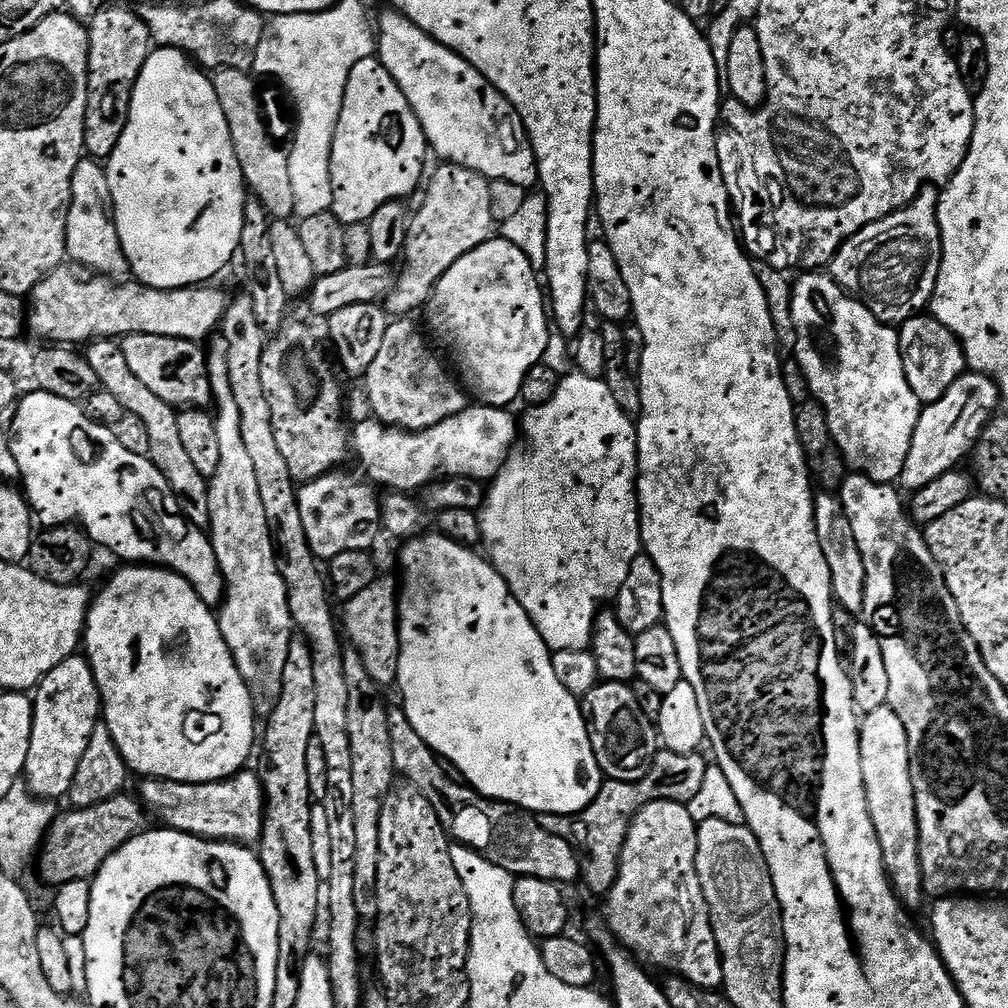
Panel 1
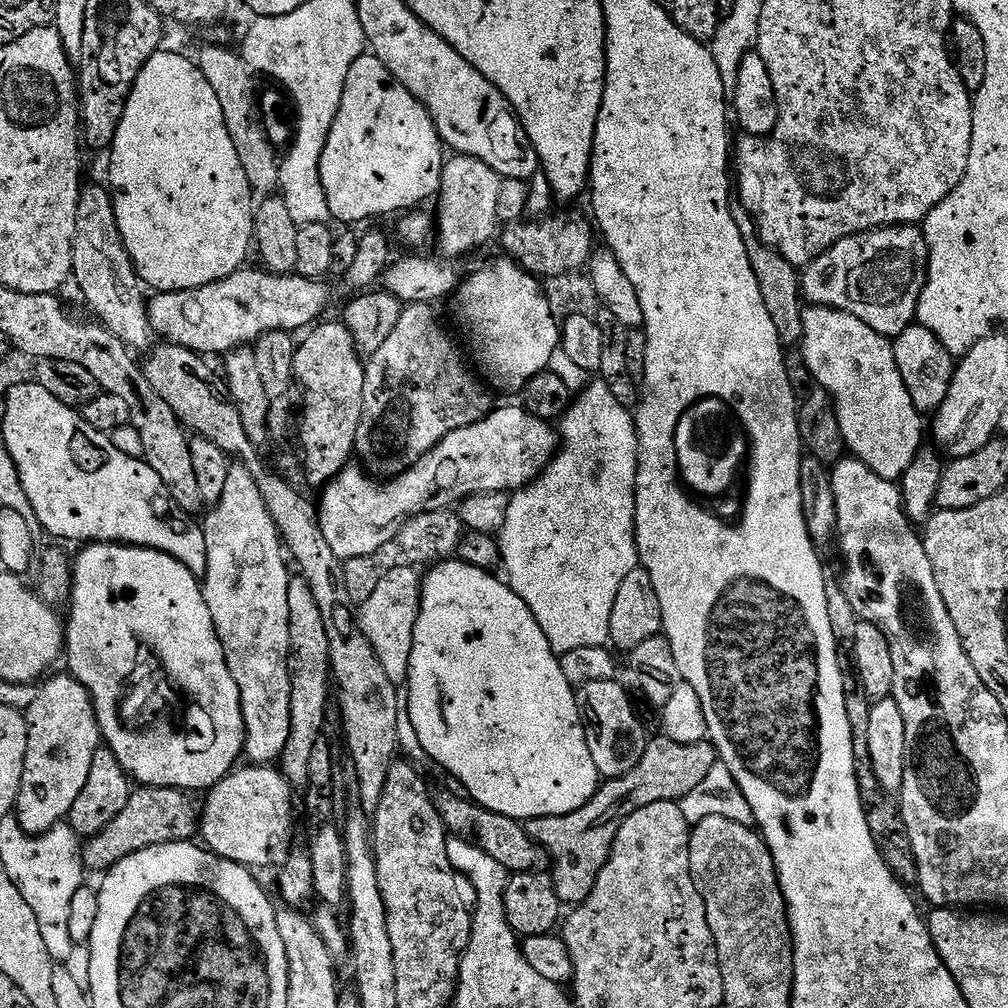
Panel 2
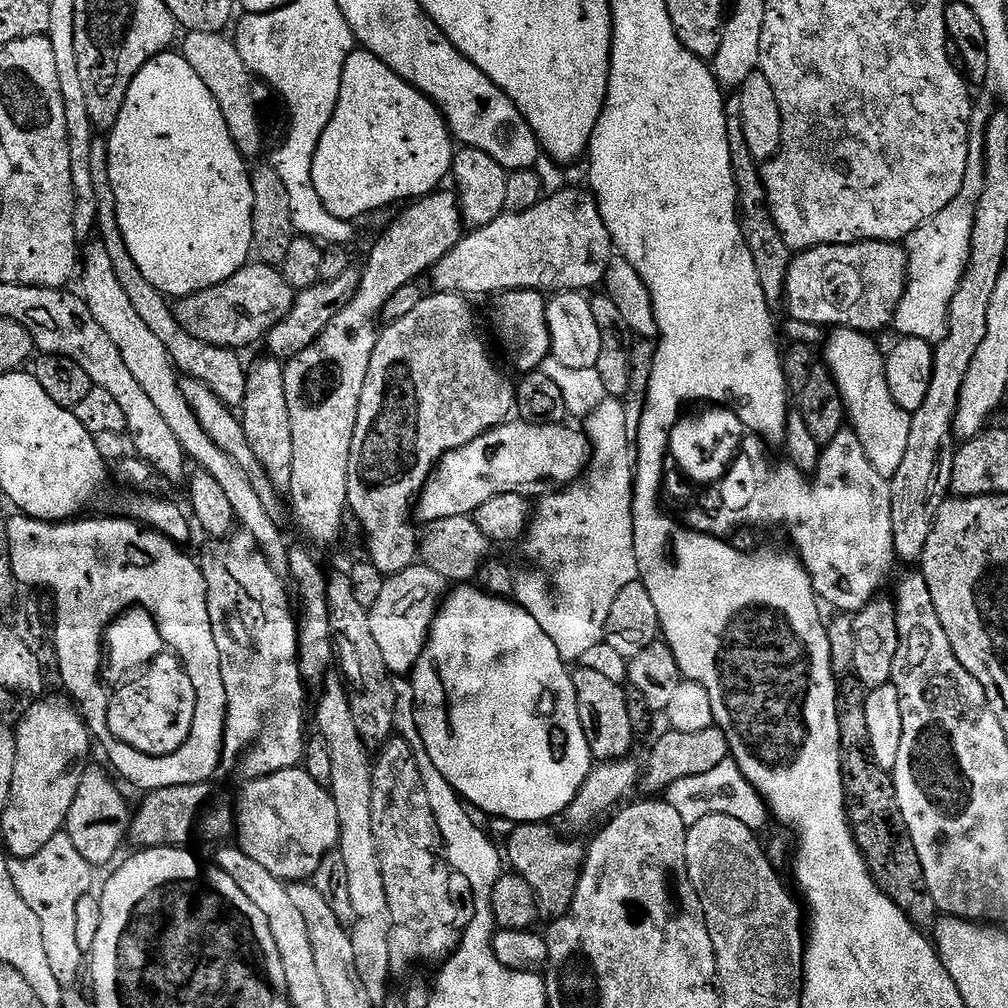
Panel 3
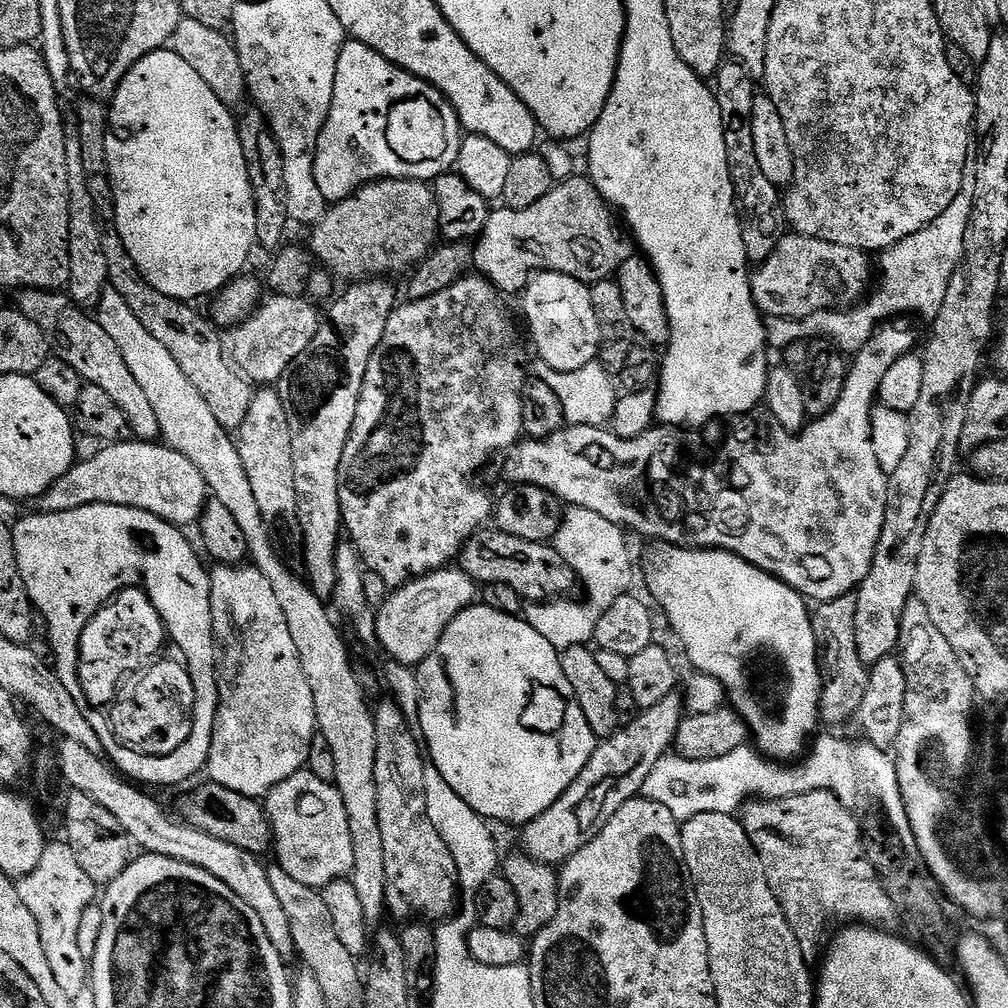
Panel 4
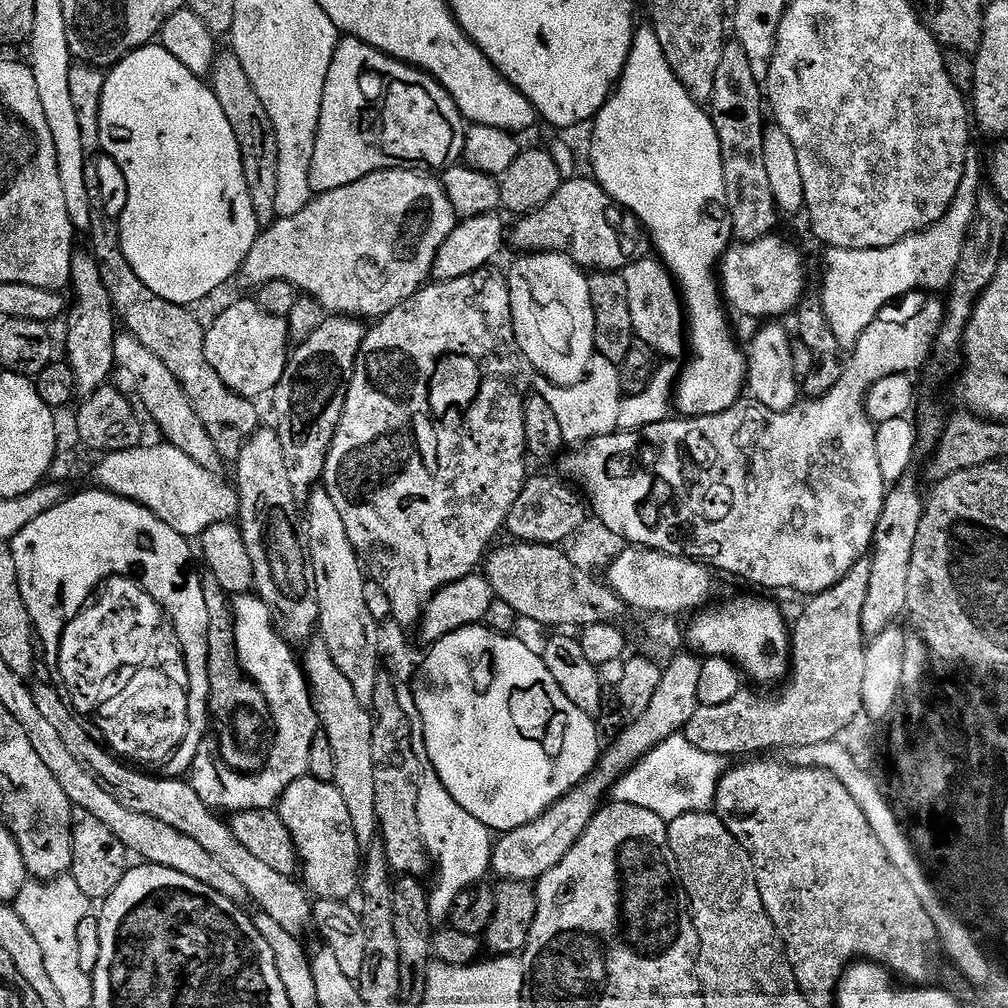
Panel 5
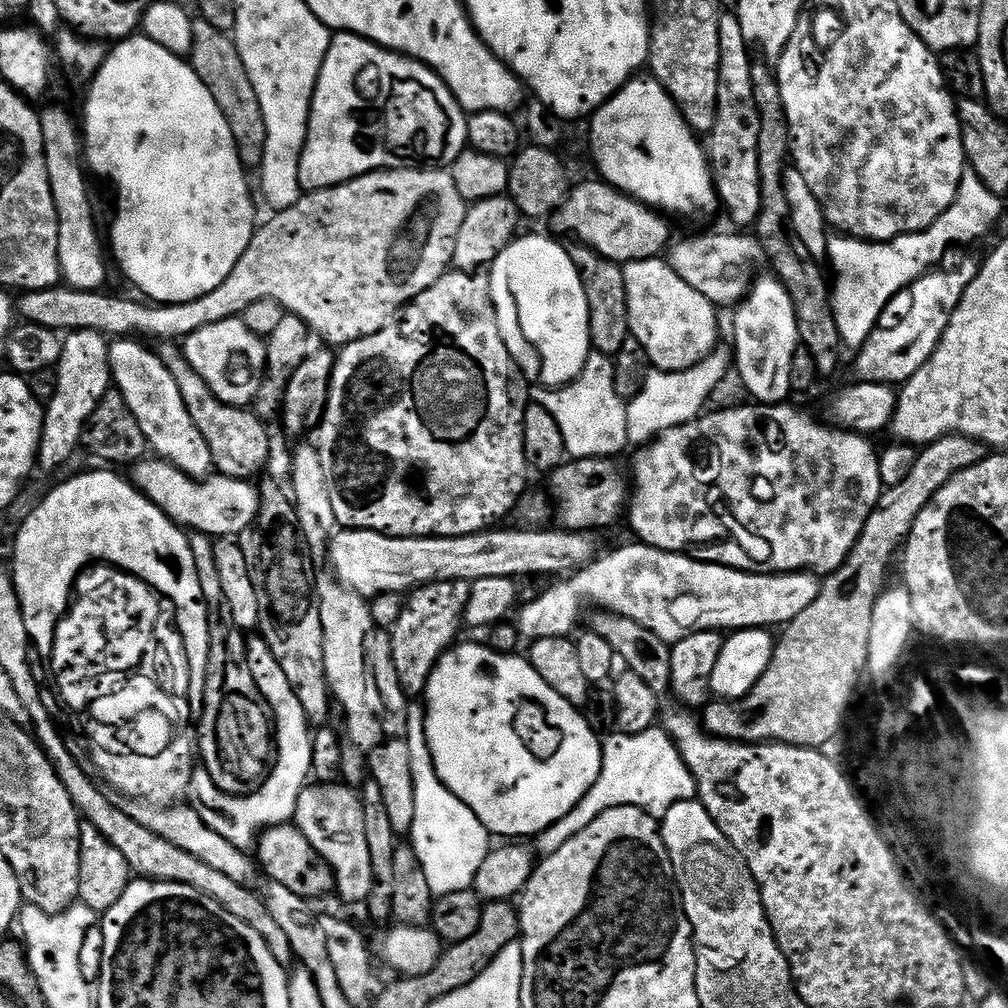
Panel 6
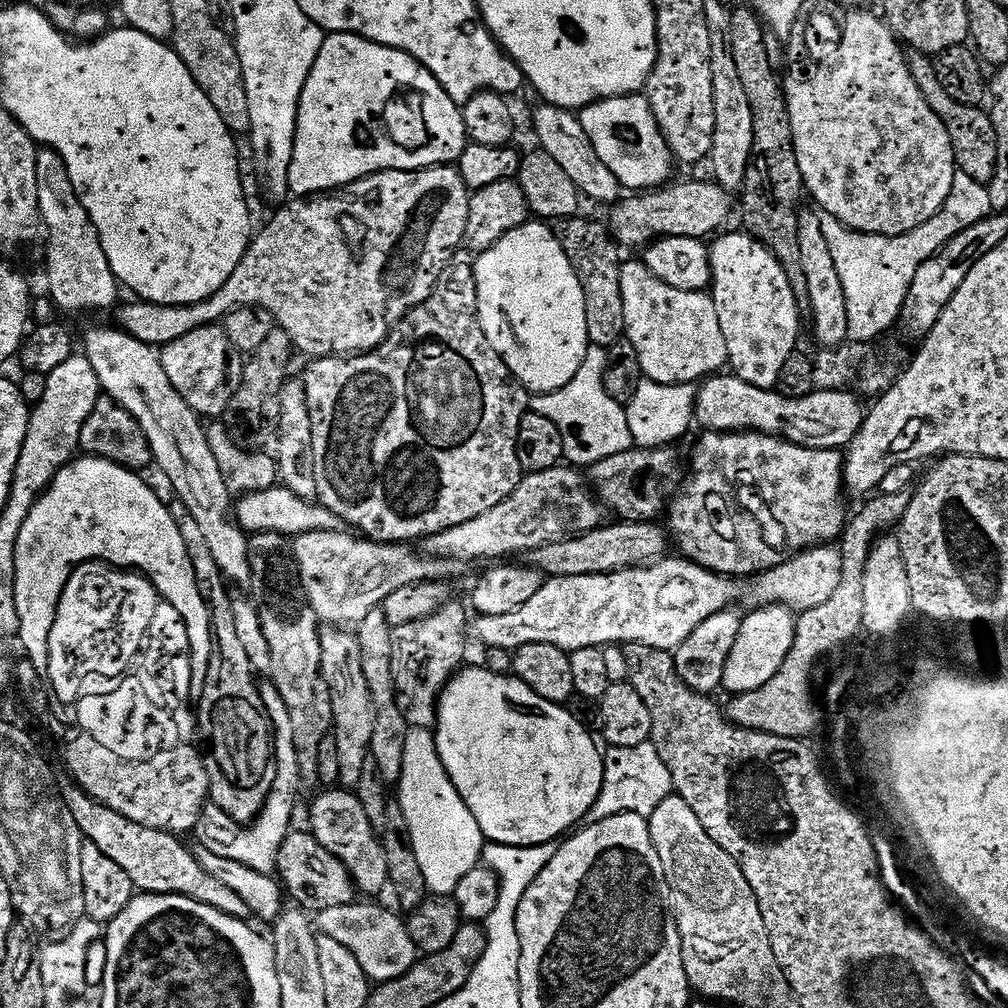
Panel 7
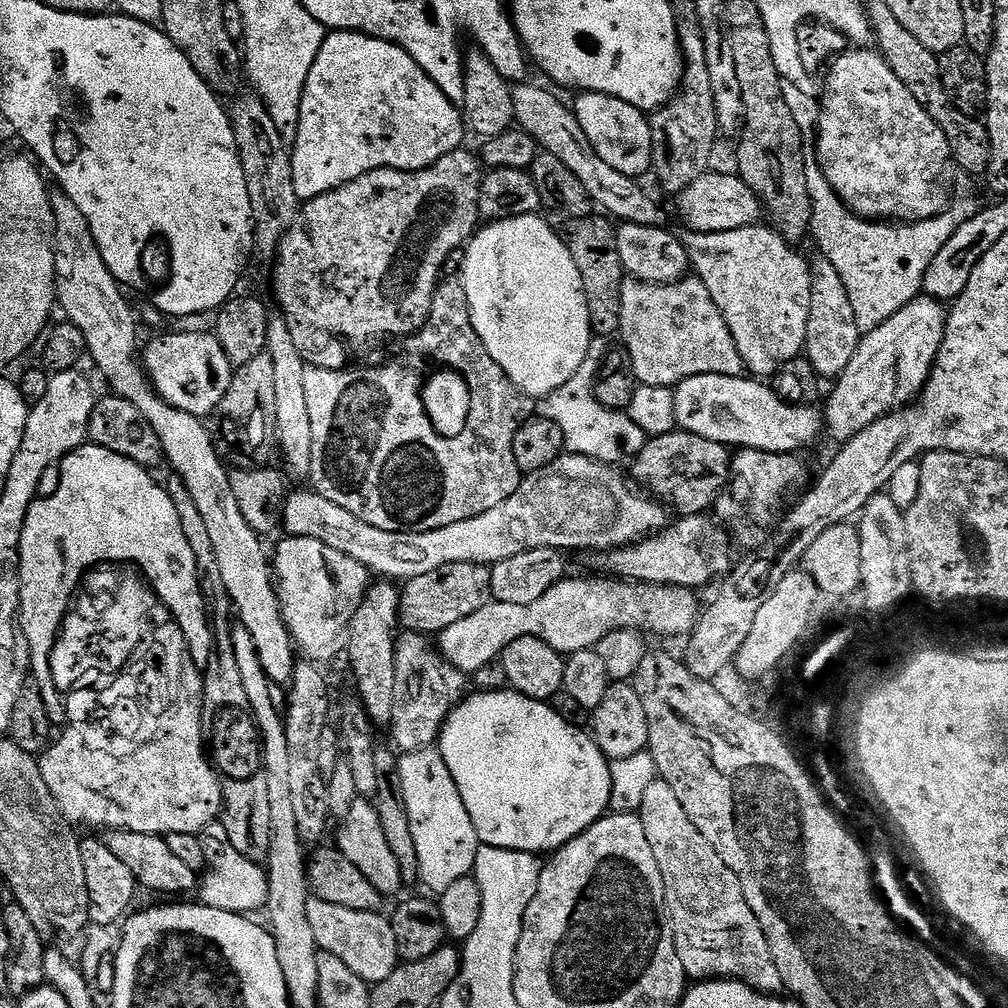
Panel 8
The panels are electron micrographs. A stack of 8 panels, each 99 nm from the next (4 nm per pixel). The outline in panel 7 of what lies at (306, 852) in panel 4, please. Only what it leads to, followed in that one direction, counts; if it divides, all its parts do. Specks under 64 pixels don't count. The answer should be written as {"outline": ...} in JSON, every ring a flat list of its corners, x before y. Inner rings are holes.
{"outline":[[324,790,324,793,312,804,312,837,330,854,334,854,350,870,357,889,364,892,365,897,376,898,388,883,388,855,384,853,384,846,378,829,372,825,370,818,366,818,366,810,362,810,362,802,355,794,348,790]]}

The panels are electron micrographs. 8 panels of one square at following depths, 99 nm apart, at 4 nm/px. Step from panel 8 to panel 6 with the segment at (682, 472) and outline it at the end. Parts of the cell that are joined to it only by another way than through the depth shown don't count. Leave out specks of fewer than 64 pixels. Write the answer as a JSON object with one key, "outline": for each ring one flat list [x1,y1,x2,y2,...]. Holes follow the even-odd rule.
{"outline":[[612,458,569,459,550,474,553,501,560,500,559,527,565,532,591,533,592,528,612,528,625,515,630,503,630,480]]}

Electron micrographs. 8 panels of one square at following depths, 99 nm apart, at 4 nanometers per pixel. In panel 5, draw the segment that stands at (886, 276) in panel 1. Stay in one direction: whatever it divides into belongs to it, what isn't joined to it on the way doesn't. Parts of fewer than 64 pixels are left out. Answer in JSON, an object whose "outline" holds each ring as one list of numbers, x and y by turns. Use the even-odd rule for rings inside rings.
{"outline":[[773,234,762,238,758,242,753,244,740,244,739,246,729,247,728,251,724,253,724,259,720,261,718,265,718,279,722,289,723,299,726,301,727,307,731,309,733,313,741,312,744,316,768,316,764,318,784,318,784,316,789,312,789,314,795,313,799,309,802,301,805,299,804,296,804,283,807,282,808,276,804,273,804,260,800,257,800,252,796,248,791,248,784,240,779,240,779,235]]}

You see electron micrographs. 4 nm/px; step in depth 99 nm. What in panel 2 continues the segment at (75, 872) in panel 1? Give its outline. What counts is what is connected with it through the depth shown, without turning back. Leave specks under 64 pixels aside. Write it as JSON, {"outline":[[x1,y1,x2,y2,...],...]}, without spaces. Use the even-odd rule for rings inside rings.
{"outline":[[137,787,129,795,126,806,122,806,122,812,96,836,87,837,83,841,85,869,92,871,93,868,99,874,104,874,138,850,146,850,159,844,191,841,198,832,198,804,191,799,195,800,182,788]]}

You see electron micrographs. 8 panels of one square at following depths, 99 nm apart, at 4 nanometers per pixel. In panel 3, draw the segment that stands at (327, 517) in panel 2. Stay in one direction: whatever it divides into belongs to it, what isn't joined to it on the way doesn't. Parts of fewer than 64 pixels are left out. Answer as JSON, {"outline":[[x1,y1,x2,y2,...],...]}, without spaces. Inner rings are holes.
{"outline":[[512,418,474,438,474,442,470,442,465,448,448,452,437,462,436,468,424,483,424,491,420,493,414,505,415,519,421,525,427,526,442,518,472,516,478,506,482,506,482,502,490,502,490,498,498,498,498,494,521,492,529,498,539,498,575,484,589,467,592,446,581,429,579,432,576,428,568,427,567,423,530,424,527,420]]}

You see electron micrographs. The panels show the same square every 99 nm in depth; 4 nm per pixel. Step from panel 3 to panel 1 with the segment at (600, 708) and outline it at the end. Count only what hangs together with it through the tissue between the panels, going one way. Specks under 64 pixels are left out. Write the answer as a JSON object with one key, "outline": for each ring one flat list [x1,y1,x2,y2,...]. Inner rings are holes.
{"outline":[[600,682,582,697,584,720,588,724,590,742,594,746,594,754,598,758,598,766,605,777,610,780,634,783,641,780,652,769,652,760,662,751,660,729,650,717,644,713,640,700,628,689,624,682]]}

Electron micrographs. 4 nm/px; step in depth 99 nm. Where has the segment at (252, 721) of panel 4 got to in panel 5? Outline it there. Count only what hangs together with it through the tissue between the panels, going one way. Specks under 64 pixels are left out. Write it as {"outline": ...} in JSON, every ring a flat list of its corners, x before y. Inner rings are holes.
{"outline":[[255,594,237,596,231,601,232,618,234,620,234,642,240,669,248,679,254,681,262,690,262,694,268,703,268,709,272,715,272,749,268,755,268,761,260,772,242,773,228,767,219,759,215,751,208,746,201,746,194,758,190,769,190,783,194,794,206,802,206,806,221,813,235,814,246,810,262,810,263,808,276,808,280,802,280,796,298,778,308,775,308,763,310,762,310,746,318,735,320,720,316,717,316,711,312,705,312,690,308,687,308,677,304,675,301,661,292,654,293,649,285,643,278,634,278,630,272,621,272,611]]}

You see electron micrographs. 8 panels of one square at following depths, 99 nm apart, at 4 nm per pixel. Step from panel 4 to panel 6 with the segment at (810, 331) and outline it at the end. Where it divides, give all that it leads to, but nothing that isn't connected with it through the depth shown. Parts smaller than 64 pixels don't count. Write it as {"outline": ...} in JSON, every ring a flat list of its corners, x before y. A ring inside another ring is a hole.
{"outline":[[966,170,954,202,926,230,883,242,857,240,843,234,829,235,827,263,832,264,832,272,836,275,836,285,831,285,830,295,841,345,845,349,859,350,878,327,880,315,889,302,919,276,933,271,939,265,936,263,955,244,972,244,982,239,999,222,1004,203,1001,197,986,190,972,171]]}

